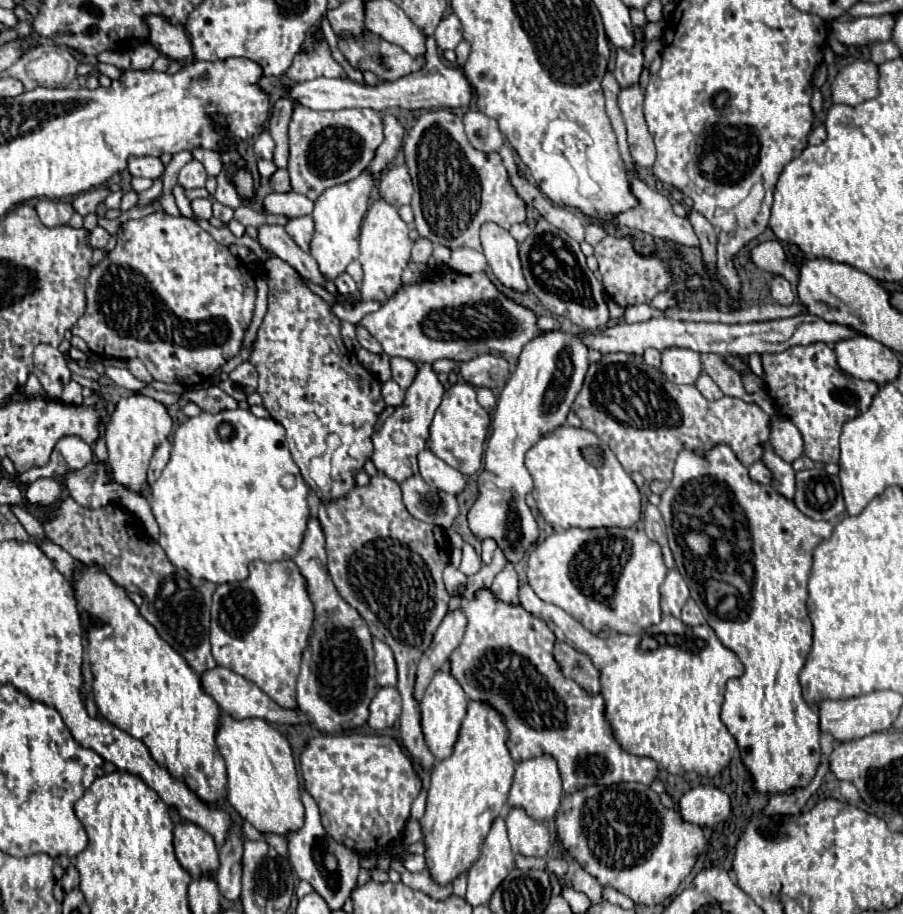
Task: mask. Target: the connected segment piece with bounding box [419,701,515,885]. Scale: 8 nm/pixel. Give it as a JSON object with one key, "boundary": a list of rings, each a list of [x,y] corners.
{"boundary":[[[471,701],[453,755],[439,761],[431,771],[427,807],[419,825],[427,871],[437,885],[451,885],[471,867],[471,863],[475,863],[475,859],[479,859],[479,847],[483,845],[493,819],[499,817],[507,803],[515,771],[515,761],[505,747],[507,735],[507,727],[493,707]]]}

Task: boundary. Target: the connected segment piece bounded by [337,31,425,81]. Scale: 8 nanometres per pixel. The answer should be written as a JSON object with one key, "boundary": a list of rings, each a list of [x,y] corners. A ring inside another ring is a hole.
{"boundary":[[[363,31],[363,37],[337,37],[337,45],[353,69],[371,71],[383,81],[395,81],[425,65],[425,57],[411,57],[399,45],[387,43],[369,31]]]}

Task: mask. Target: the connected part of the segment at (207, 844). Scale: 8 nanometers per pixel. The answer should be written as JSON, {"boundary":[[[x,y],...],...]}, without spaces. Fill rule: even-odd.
{"boundary":[[[193,823],[175,825],[175,855],[191,877],[215,875],[219,869],[217,847],[209,833]]]}

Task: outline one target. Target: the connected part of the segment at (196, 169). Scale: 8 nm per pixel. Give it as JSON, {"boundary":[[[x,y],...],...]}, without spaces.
{"boundary":[[[191,159],[181,171],[179,171],[179,183],[183,189],[195,189],[195,187],[205,187],[207,173],[203,165],[197,159]]]}

